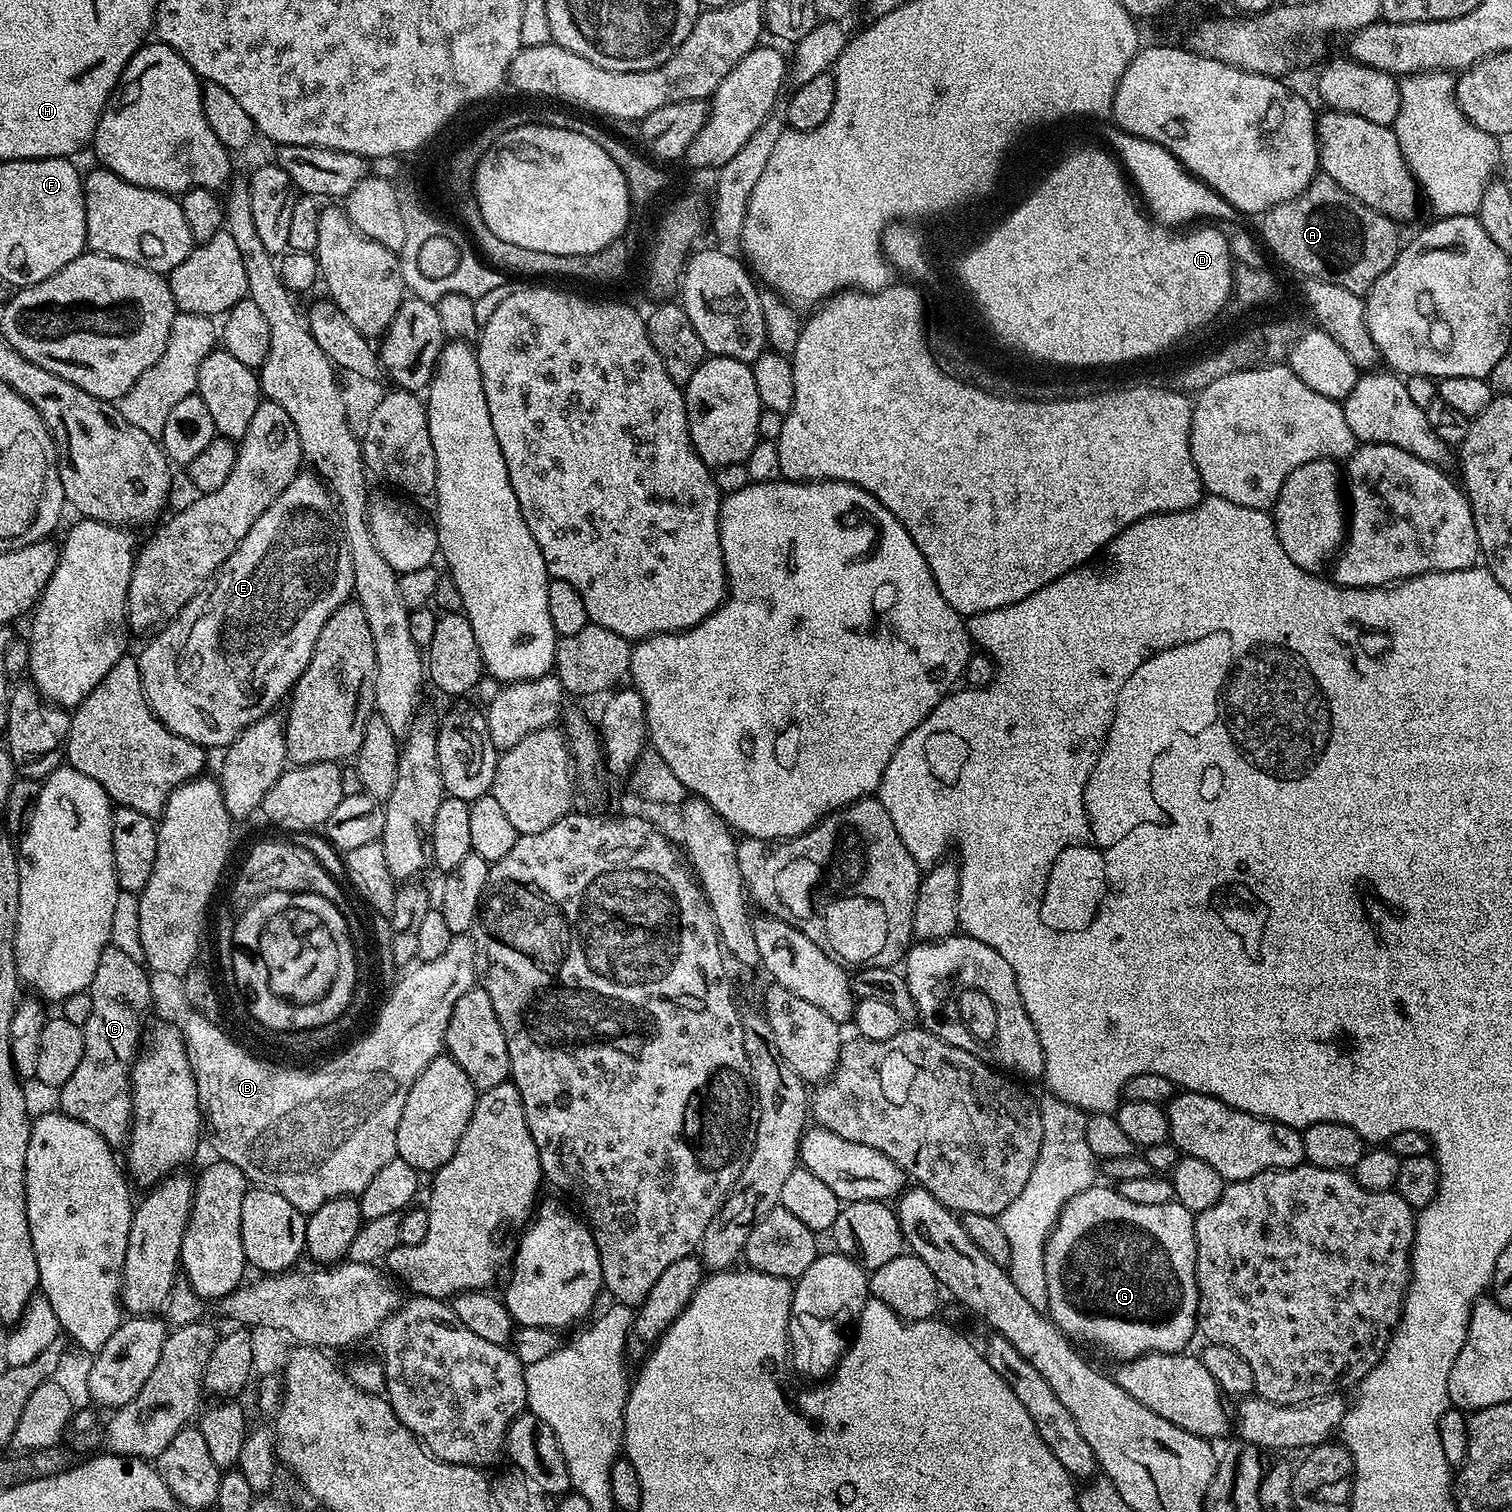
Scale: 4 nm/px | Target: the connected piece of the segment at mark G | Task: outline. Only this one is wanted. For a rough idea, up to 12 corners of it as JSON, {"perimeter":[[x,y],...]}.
{"perimeter":[[1087,1188],[1047,1315],[1116,1362],[1198,1332],[1196,1218]]}

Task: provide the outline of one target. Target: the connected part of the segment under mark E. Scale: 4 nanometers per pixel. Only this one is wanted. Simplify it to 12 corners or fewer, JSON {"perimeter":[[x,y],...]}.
{"perimeter":[[308,470],[138,652],[171,732],[227,748],[355,590]]}

